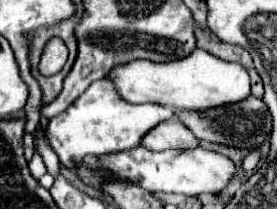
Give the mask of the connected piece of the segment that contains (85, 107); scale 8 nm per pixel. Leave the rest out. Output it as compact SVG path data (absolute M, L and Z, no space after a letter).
M108 79L94 81L64 113L52 117L46 125L46 141L58 155L60 163L72 169L84 155L104 155L126 151L140 145L142 135L164 119L174 119L172 107L162 105L132 105L124 103Z

